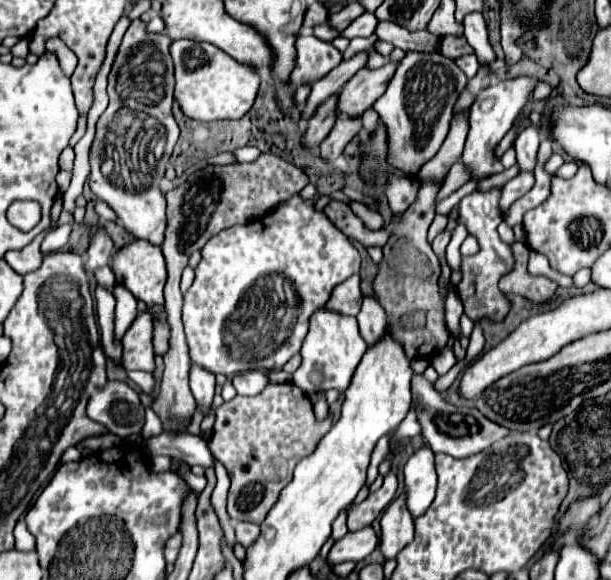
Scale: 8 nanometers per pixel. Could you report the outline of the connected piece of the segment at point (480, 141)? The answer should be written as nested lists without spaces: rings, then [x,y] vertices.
[[[518,76],[518,78],[502,80],[502,82],[494,84],[494,86],[488,86],[488,90],[482,90],[476,96],[476,102],[472,104],[472,110],[470,110],[470,132],[468,132],[468,138],[466,138],[464,152],[462,152],[462,162],[472,170],[472,178],[498,174],[498,172],[504,170],[502,164],[496,162],[492,152],[494,152],[496,144],[502,140],[502,136],[514,124],[518,112],[528,102],[528,98],[534,92],[536,84],[538,84],[538,78]]]

